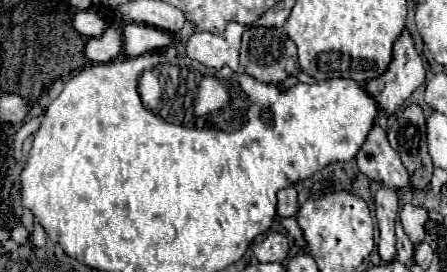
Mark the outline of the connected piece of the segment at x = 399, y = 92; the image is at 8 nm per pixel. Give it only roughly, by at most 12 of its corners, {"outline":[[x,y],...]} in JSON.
{"outline":[[404,29],[386,73],[366,83],[392,115],[424,83],[424,65]]}

